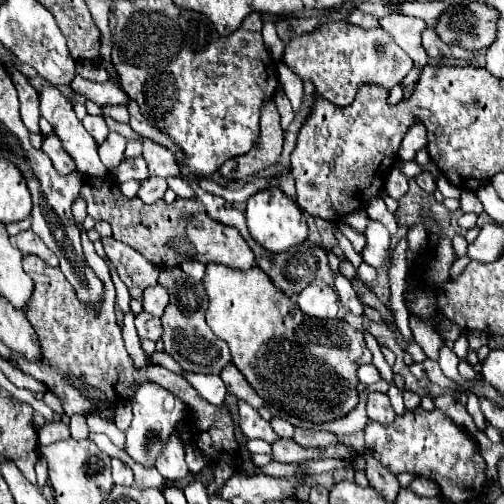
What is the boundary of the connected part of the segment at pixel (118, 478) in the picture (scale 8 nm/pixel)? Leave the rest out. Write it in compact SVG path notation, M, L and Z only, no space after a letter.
M113 458L111 464L113 464L113 482L123 486L133 486L133 470L119 458Z

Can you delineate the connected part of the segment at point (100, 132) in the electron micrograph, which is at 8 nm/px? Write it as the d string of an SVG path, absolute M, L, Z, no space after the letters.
M85 116L83 126L95 138L97 144L101 144L109 134L109 128L107 128L107 124L105 124L105 120L101 116Z

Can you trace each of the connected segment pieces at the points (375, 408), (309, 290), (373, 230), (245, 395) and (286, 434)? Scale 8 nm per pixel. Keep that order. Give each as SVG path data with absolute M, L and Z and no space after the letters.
M371 392L367 398L367 414L371 420L375 420L379 424L391 422L391 418L395 418L395 410L389 402L389 396L381 394L381 392Z
M311 282L299 296L297 296L299 308L315 318L337 318L339 298L333 290L333 286L325 282Z
M369 220L367 228L365 228L365 234L367 234L367 246L365 246L361 256L369 266L379 268L379 266L383 266L383 262L389 260L385 256L387 248L389 248L389 230L383 224L379 224L375 220Z
M227 364L227 366L221 370L221 380L225 382L229 394L245 400L245 402L251 404L253 408L261 408L261 406L263 406L263 400L259 398L259 394L251 388L251 384L245 380L245 376L243 376L233 364Z
M273 416L273 418L271 418L271 428L273 428L273 430L275 430L275 434L277 434L277 436L281 436L281 438L291 438L291 436L293 436L293 430L295 430L295 426L293 426L293 424L289 424L287 420L277 418L277 416Z

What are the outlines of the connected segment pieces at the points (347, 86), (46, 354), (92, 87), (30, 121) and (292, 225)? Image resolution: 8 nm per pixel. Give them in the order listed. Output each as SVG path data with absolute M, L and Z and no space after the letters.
M349 22L321 24L313 32L293 38L285 48L283 62L293 68L303 82L311 80L315 84L315 92L339 108L353 102L359 84L371 82L391 90L413 68L411 58L395 46L395 40L387 32L381 28L363 30Z
M81 232L81 240L83 240L83 250L85 250L85 258L87 264L93 268L93 272L105 282L105 298L101 304L101 314L95 316L91 312L91 308L83 306L77 296L75 290L71 288L71 284L67 282L67 278L61 274L59 268L49 268L45 262L39 262L37 256L27 256L23 260L23 270L33 278L35 282L35 292L27 304L27 320L31 322L31 326L35 328L39 342L41 342L41 350L43 350L43 358L47 360L39 360L39 362L29 362L25 358L21 358L19 354L13 354L13 362L27 374L35 376L37 380L41 380L43 384L47 384L47 388L57 394L63 402L65 414L87 414L91 404L87 398L83 398L73 386L69 386L69 382L65 380L67 374L75 374L81 376L85 382L89 382L91 386L99 388L107 400L109 400L109 386L111 392L115 396L115 404L123 402L123 400L131 400L131 396L135 394L135 390L143 384L143 382L155 382L161 384L163 388L171 390L173 394L177 394L189 408L191 414L191 422L195 422L197 432L205 432L211 428L219 428L221 430L221 450L227 450L227 446L237 446L235 434L233 434L233 422L229 416L227 406L215 408L213 404L209 404L205 398L201 398L197 394L197 390L193 386L189 386L189 382L183 376L177 376L173 372L169 372L167 368L149 364L141 370L133 368L131 356L127 354L125 346L123 346L123 338L121 338L121 328L115 322L115 288L109 276L109 266L107 262L97 256L93 242L87 238L87 232Z
M77 76L73 82L71 82L71 88L85 94L91 102L99 104L99 106L113 106L113 104L119 104L119 106L127 106L127 94L115 86L113 82L105 82L105 84L99 84L99 82L91 82L91 80L85 80L81 76Z
M7 64L7 70L13 78L13 84L19 92L19 102L21 102L21 118L23 118L23 124L27 126L29 132L35 132L35 134L41 134L39 130L39 92L29 84L29 80L17 72L11 64Z
M265 188L247 200L247 226L255 242L259 242L263 248L269 252L285 252L291 246L301 244L307 238L307 222L305 222L305 212L299 208L299 204L283 194L281 188Z

